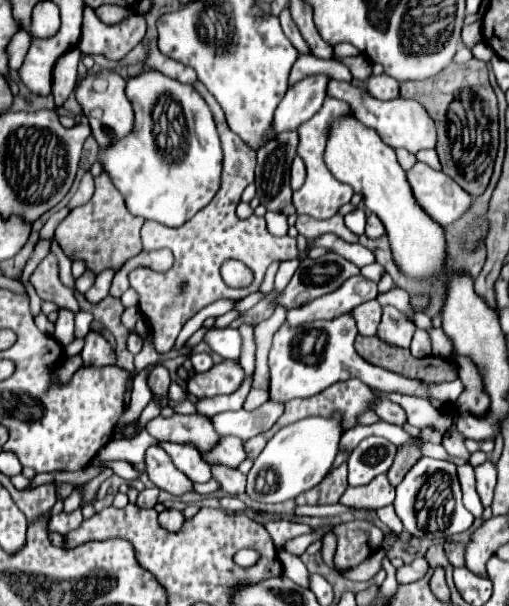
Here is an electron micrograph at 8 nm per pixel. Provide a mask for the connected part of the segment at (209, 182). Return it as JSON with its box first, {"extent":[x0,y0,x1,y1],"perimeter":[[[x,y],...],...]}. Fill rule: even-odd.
{"extent":[99,70,223,228],"perimeter":[[[155,70],[129,78],[127,98],[135,110],[135,124],[127,138],[113,142],[111,146],[107,146],[107,150],[99,150],[99,162],[103,166],[103,172],[109,174],[113,186],[121,192],[133,216],[155,220],[171,228],[183,226],[189,218],[193,218],[201,208],[205,208],[213,200],[221,186],[223,150],[213,114],[205,100],[193,90],[193,86],[181,84]],[[163,94],[171,94],[171,98],[181,104],[186,121],[188,147],[183,158],[178,160],[165,159],[159,154],[155,144],[152,109]]]}

